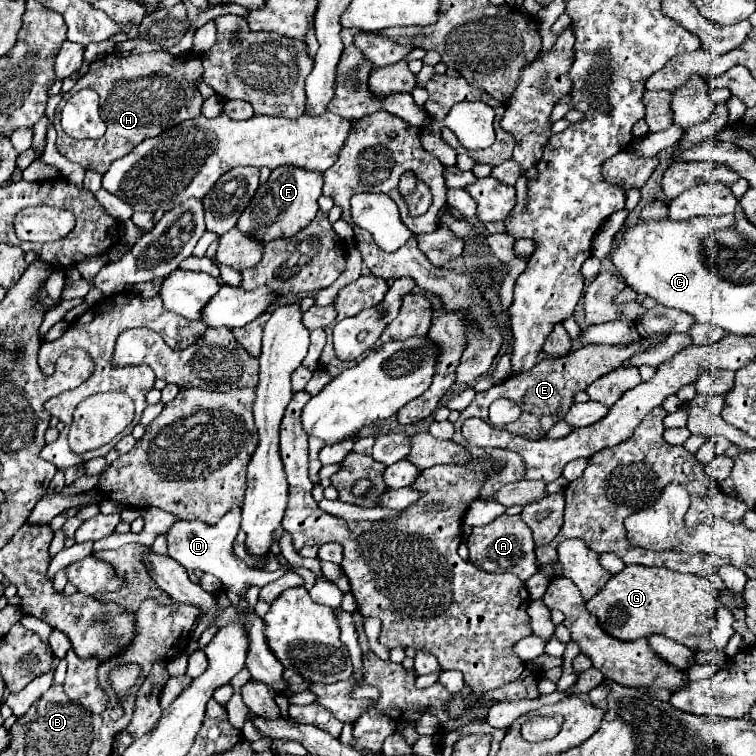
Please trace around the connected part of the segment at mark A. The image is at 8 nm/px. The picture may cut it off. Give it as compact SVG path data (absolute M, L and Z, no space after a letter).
M501 514L491 524L473 528L471 536L467 538L467 548L469 548L469 562L485 572L493 572L493 574L509 572L509 574L519 576L525 582L537 572L531 528L521 520L521 516Z

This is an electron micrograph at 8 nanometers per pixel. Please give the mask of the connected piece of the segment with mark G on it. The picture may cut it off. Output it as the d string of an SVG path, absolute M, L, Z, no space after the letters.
M627 566L623 572L611 576L605 588L587 602L587 610L597 616L599 626L617 640L637 640L651 634L663 634L693 652L709 650L709 636L717 628L717 590L709 578L695 574L679 574L669 568Z

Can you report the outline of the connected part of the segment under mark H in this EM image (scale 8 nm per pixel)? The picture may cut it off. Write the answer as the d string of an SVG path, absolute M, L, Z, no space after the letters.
M165 50L127 58L107 54L91 62L87 76L73 86L69 96L83 88L95 90L103 100L101 118L107 124L107 132L99 140L75 140L65 134L65 130L59 124L59 114L55 114L53 124L57 130L57 150L71 162L81 164L85 170L105 174L109 164L127 156L127 152L131 152L145 138L155 138L163 130L201 114L203 96L195 86L195 80L201 76L203 66L199 56L195 54L173 56Z

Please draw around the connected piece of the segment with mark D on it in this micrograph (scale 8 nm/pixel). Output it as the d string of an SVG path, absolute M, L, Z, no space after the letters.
M231 510L227 516L223 516L217 524L209 526L203 522L183 522L177 520L167 532L167 554L177 560L181 566L185 566L187 570L205 570L207 574L217 576L223 582L223 588L227 592L235 592L239 594L241 590L249 588L249 586L259 586L263 588L265 584L269 584L271 580L277 580L279 576L283 576L287 572L287 568L279 568L277 572L265 572L265 570L255 570L249 568L235 552L233 552L233 542L235 536L239 532L239 524L241 524L241 510Z

